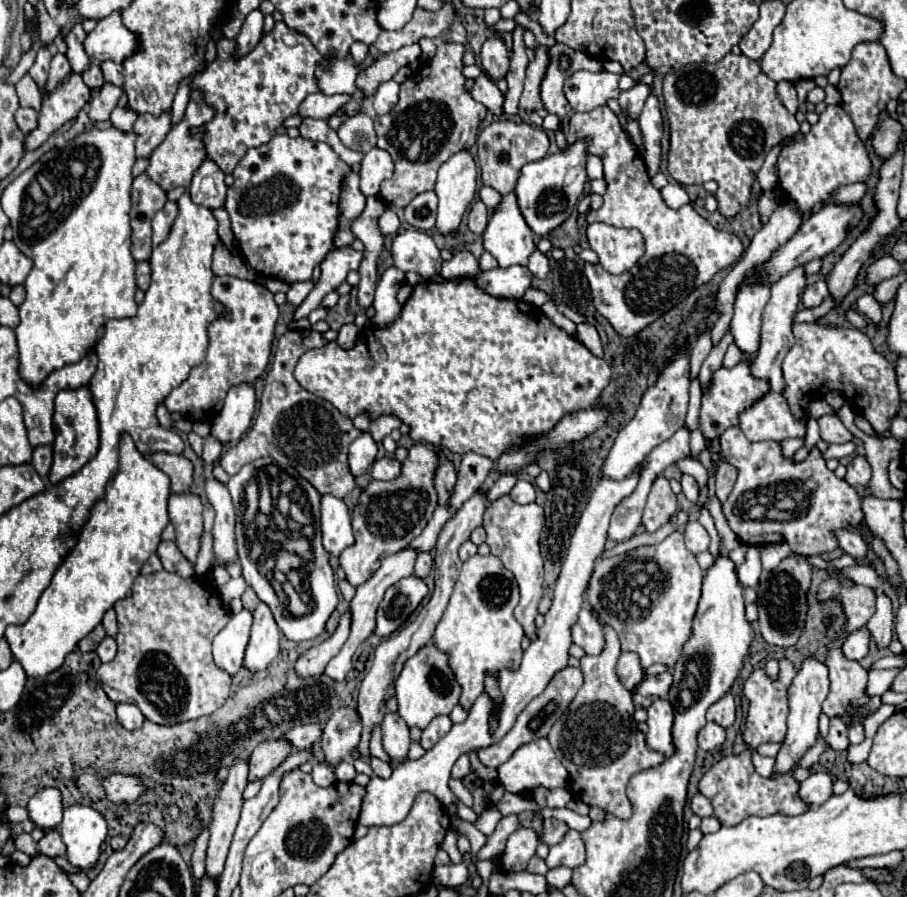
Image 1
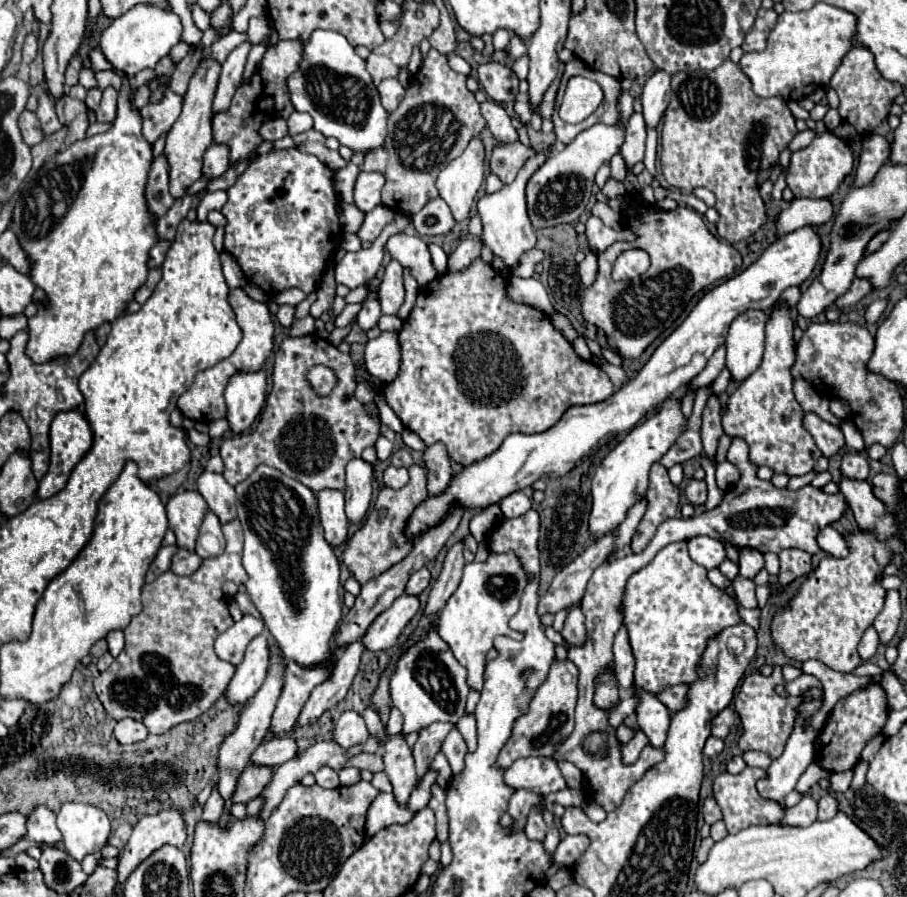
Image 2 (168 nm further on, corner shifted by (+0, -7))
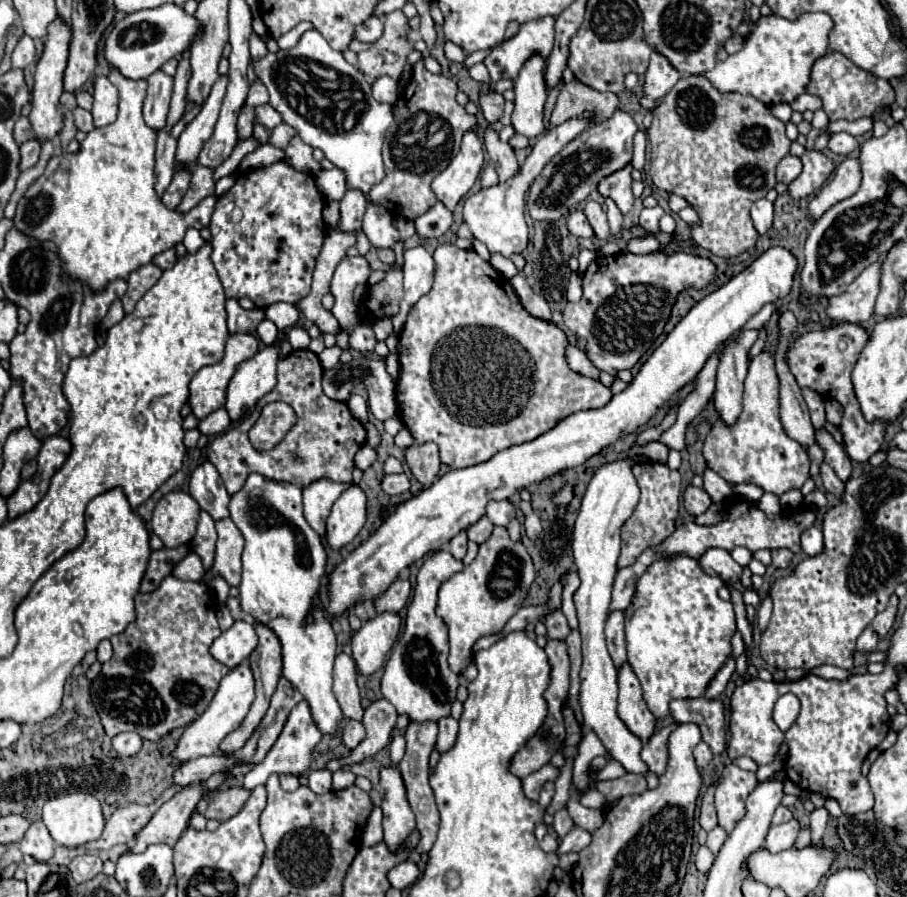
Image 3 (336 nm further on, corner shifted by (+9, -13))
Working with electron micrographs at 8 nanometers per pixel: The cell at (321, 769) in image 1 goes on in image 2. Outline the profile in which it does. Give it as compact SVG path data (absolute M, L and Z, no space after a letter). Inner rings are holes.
M323 767L315 773L315 779L317 779L317 785L319 787L325 787L325 789L335 789L339 787L339 775L335 769L331 767Z

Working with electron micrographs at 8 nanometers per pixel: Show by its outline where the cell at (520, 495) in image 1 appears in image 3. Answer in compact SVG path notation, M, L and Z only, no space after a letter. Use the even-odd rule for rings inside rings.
M490 501L486 515L494 525L508 525L516 517L516 511L510 501Z

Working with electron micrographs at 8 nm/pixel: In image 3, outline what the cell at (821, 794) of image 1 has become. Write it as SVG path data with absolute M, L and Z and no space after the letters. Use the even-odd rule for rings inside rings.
M790 819L788 823L782 823L782 825L774 825L774 827L770 827L770 831L766 835L764 847L774 853L784 851L786 847L794 845L798 831L800 831L800 823L796 819Z

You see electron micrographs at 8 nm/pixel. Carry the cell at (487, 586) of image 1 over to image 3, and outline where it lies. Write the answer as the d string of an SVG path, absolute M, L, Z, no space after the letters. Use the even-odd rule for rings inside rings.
M494 527L492 537L480 545L476 559L458 575L448 579L438 591L436 615L448 627L450 655L448 665L456 675L472 663L474 643L480 637L498 633L510 617L522 607L522 601L534 581L534 565L522 543L510 541L506 527Z

